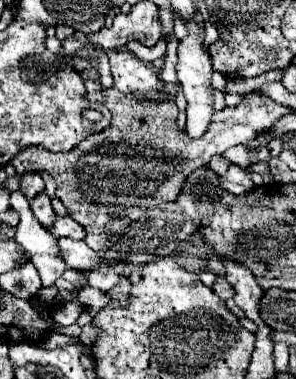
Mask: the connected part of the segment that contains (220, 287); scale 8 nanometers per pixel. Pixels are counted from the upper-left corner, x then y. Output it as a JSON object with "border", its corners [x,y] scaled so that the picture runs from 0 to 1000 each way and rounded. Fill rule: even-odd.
{"border":[[[730,731],[730,741],[716,747],[716,768],[743,784],[743,789],[777,789],[791,778],[791,763],[777,763],[777,747],[757,731]]]}

